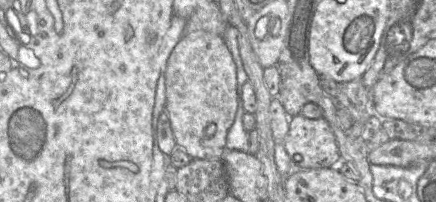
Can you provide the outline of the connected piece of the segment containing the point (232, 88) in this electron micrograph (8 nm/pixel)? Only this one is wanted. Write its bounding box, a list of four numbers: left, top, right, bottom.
[165,30,239,159]

